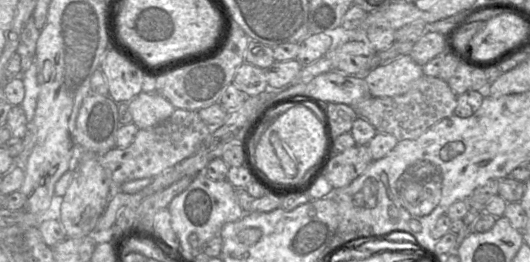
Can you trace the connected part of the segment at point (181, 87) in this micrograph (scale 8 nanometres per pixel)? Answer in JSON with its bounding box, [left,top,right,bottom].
[156,18,249,111]

